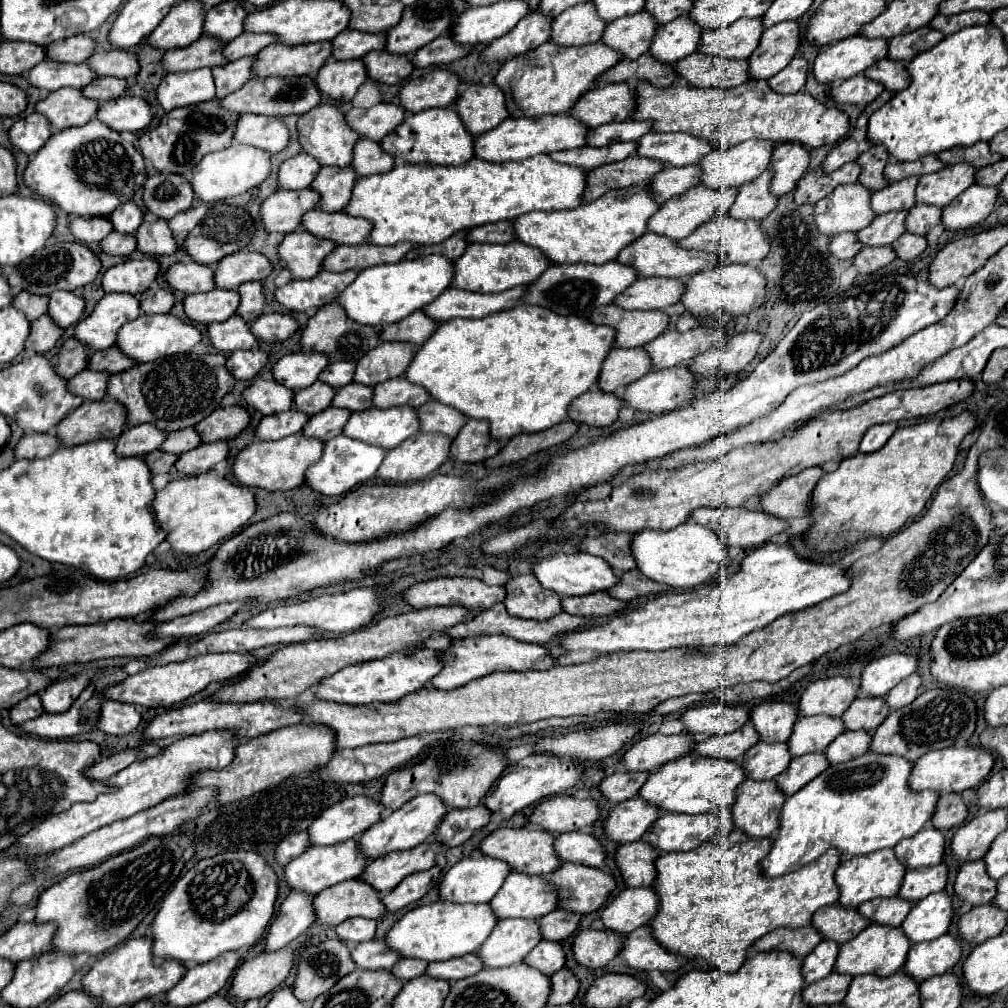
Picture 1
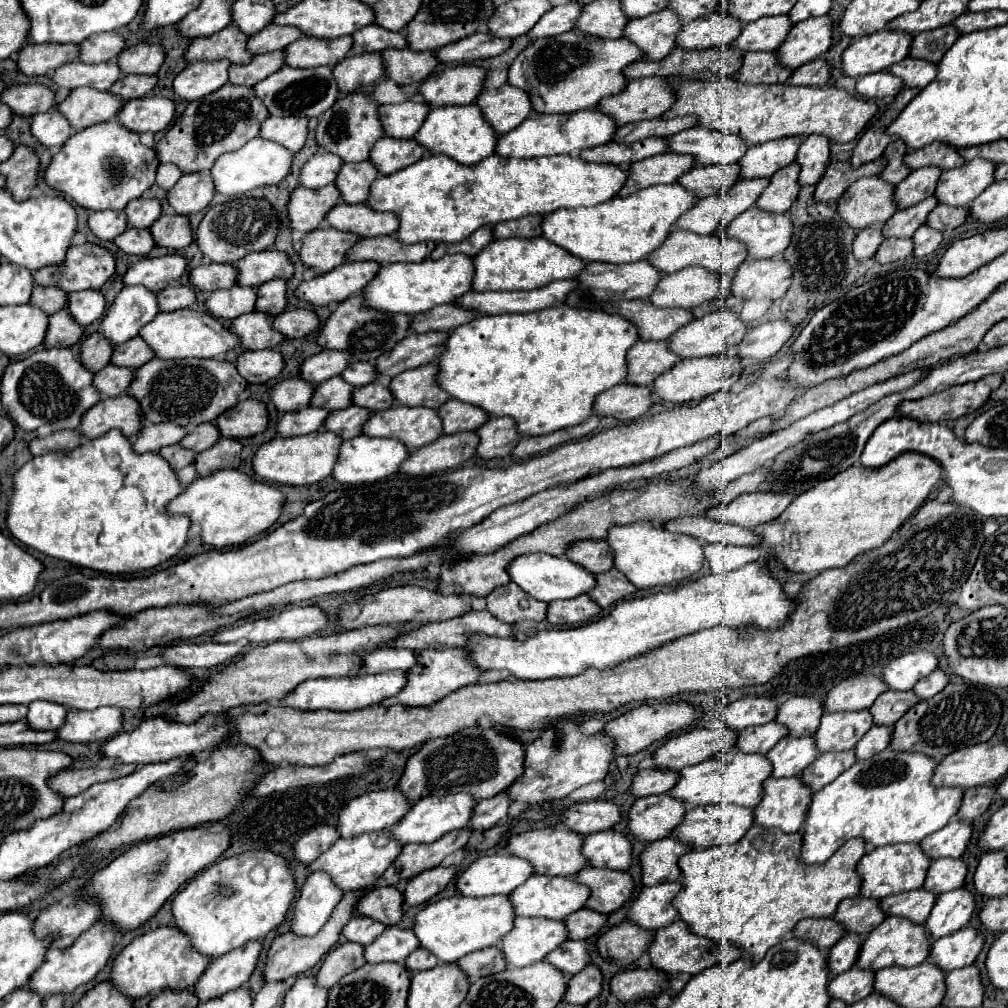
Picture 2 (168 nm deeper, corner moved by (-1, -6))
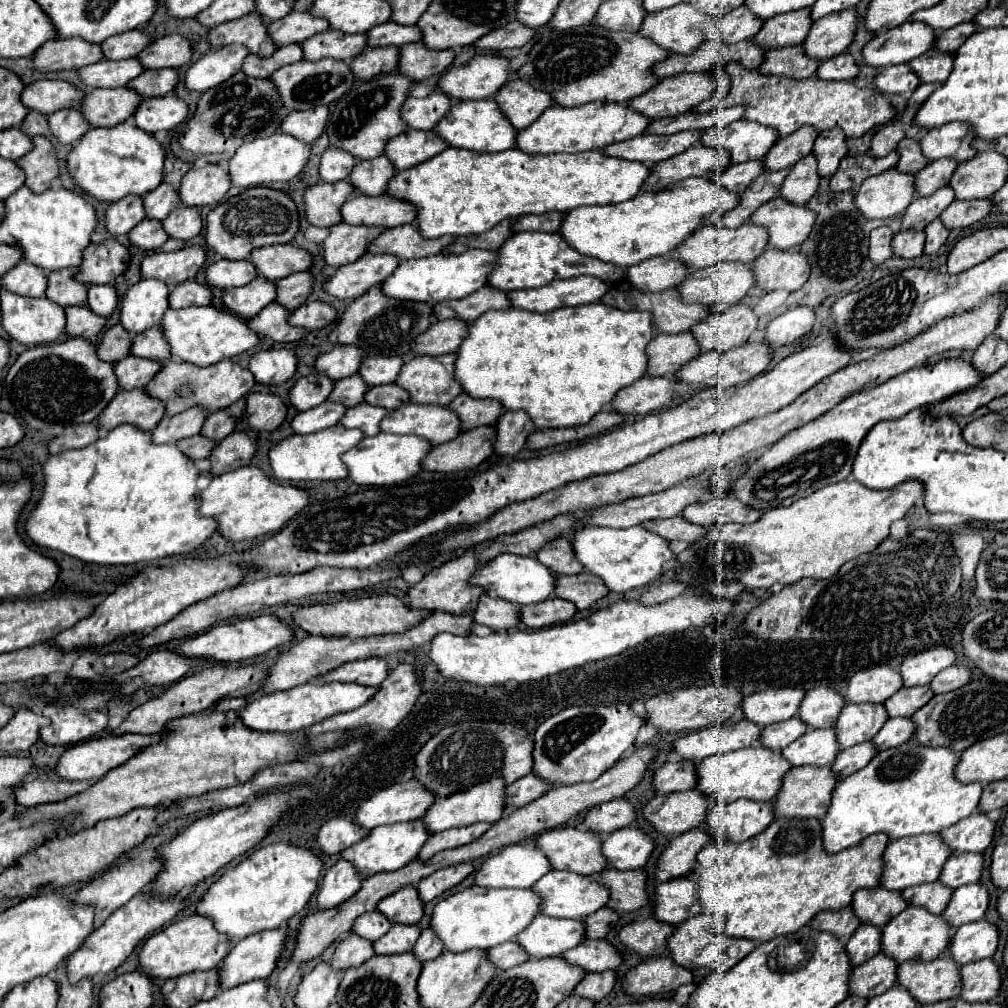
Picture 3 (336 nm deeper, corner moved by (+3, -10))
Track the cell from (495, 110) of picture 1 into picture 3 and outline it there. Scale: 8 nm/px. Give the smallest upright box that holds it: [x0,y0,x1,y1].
[496,76,552,130]

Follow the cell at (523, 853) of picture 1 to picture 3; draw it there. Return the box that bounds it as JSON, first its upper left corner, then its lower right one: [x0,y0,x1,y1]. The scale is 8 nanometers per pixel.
[536,828,608,876]

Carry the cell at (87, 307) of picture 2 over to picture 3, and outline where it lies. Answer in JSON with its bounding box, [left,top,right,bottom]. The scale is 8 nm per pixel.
[86,284,118,316]

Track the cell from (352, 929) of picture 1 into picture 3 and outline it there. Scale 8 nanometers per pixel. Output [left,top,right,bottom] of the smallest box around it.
[354,910,392,940]

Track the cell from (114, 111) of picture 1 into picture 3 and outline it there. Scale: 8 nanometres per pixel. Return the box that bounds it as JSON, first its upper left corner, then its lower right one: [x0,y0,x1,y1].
[132,94,188,134]

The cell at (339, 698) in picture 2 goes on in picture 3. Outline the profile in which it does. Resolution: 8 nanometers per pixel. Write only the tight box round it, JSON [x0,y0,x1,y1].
[238,682,378,732]

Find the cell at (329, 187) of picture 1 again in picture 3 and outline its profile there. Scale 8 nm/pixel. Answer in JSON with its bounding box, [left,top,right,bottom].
[350,156,396,196]

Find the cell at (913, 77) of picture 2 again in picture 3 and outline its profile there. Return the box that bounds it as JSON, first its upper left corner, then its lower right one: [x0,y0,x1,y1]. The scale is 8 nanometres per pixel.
[910,50,954,82]

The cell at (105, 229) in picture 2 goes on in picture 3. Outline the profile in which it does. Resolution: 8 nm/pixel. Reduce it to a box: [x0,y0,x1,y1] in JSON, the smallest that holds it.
[106,196,146,234]

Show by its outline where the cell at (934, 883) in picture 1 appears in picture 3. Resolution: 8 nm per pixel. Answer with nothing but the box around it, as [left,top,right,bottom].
[940,852,984,888]

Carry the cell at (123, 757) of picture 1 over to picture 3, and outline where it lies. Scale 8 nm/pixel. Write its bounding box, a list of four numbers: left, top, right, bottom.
[14,780,96,808]

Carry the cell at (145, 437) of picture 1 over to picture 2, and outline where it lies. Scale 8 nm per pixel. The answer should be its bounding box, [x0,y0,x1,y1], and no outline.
[132,424,186,454]

